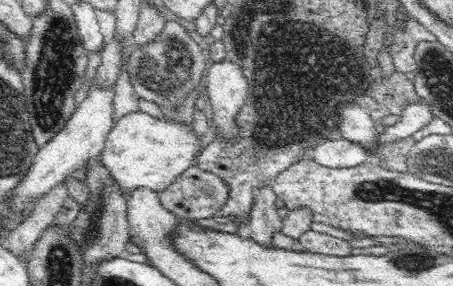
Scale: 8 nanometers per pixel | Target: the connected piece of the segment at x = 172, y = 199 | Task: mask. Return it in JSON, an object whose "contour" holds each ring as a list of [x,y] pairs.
{"contour":[[[191,166],[178,173],[166,189],[154,192],[166,211],[189,222],[216,216],[212,207],[216,207],[224,197],[224,182],[216,174]]]}

